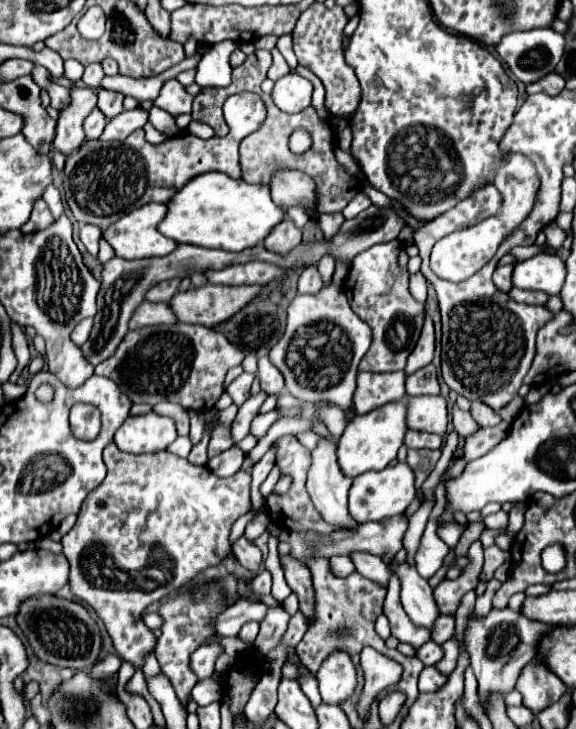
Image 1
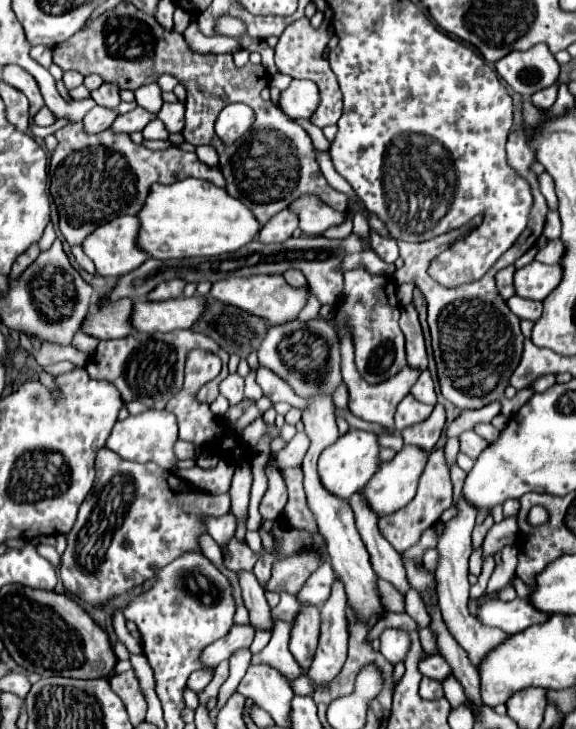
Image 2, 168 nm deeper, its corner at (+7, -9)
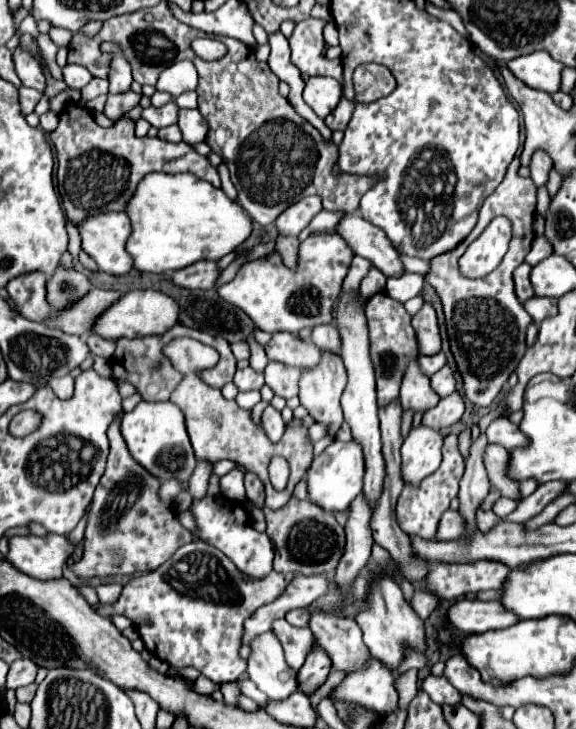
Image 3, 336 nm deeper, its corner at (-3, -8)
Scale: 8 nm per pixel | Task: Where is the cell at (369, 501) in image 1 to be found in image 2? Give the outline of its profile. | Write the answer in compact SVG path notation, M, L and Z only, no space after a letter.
M403 445L403 449L397 451L391 461L381 461L379 471L373 475L373 479L365 487L365 495L367 495L373 511L377 511L379 515L389 515L389 513L397 511L399 507L405 507L405 503L409 503L415 497L419 477L427 465L427 457L429 457L429 453L421 447Z

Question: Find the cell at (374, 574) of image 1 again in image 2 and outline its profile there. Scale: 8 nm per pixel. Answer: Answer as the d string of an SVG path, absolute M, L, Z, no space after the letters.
M379 581L379 591L381 591L381 597L383 597L383 603L389 611L393 613L405 613L405 597L403 593L395 591L393 585L389 585L387 581Z

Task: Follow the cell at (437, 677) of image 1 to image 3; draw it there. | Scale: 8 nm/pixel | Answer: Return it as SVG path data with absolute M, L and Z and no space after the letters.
M429 674L429 676L423 680L421 688L423 688L437 704L441 704L441 706L443 706L443 704L459 704L459 702L461 702L459 690L455 690L445 676L433 676L433 674Z

